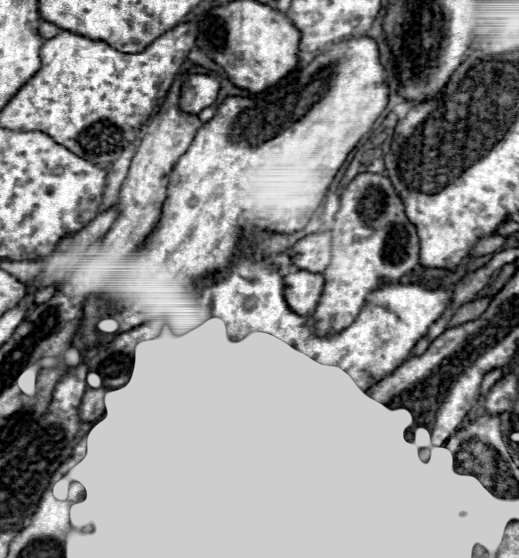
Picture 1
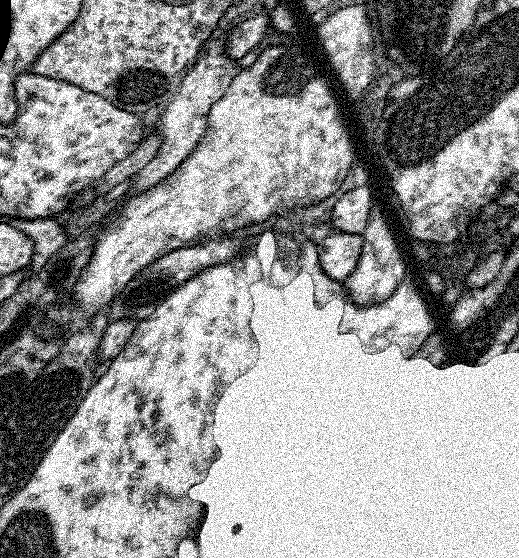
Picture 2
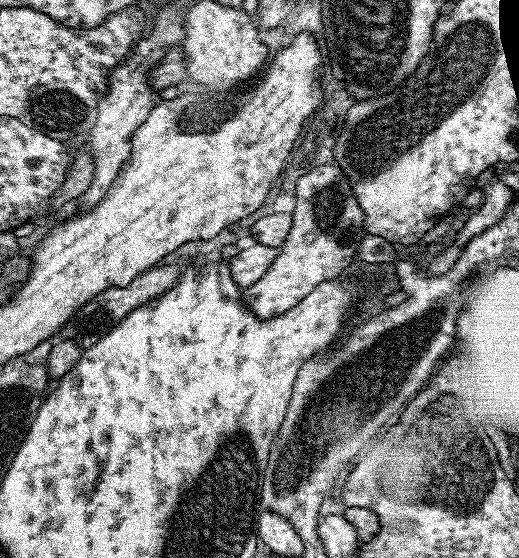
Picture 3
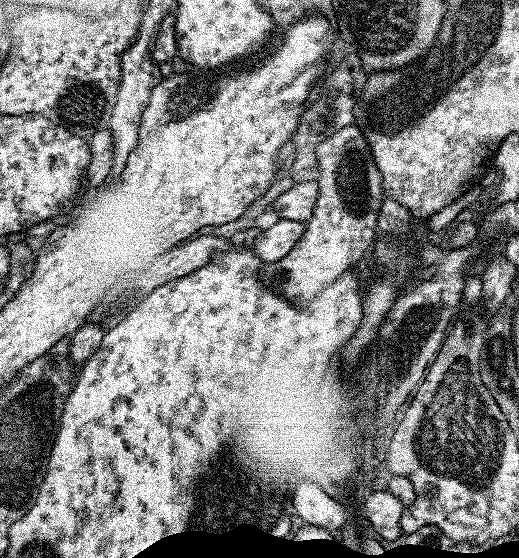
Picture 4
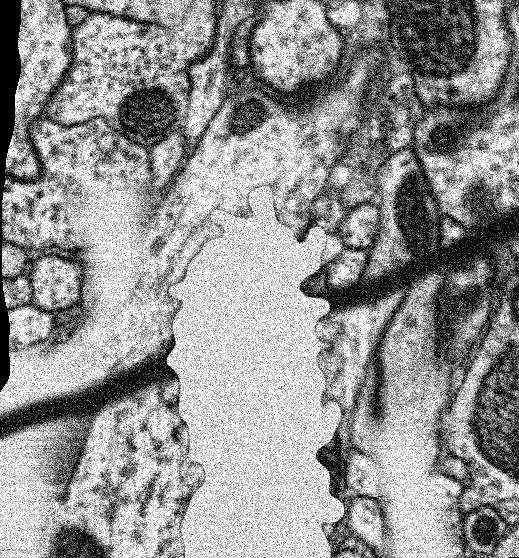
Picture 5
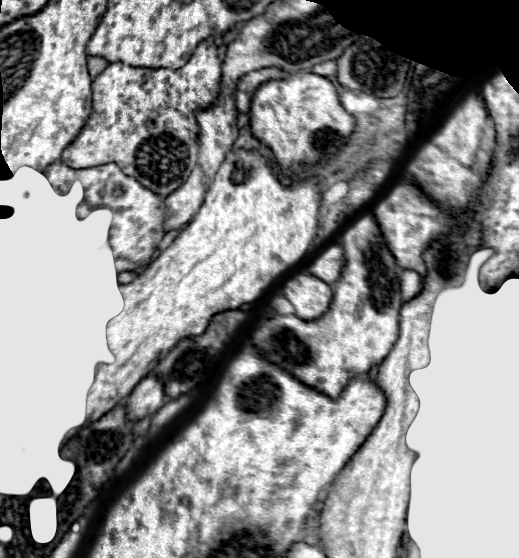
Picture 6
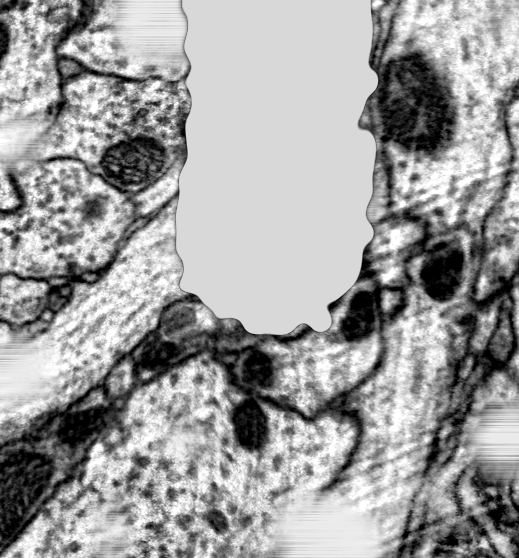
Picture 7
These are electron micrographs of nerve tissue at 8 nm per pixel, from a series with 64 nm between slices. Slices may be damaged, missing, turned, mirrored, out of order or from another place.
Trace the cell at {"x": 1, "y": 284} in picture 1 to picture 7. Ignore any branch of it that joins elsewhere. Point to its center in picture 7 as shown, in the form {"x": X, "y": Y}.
{"x": 17, "y": 301}

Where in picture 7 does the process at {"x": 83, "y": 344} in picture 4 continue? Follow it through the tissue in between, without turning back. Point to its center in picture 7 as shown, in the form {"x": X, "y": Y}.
{"x": 123, "y": 378}

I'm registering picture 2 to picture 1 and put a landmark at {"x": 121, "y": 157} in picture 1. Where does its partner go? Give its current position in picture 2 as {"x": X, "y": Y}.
{"x": 156, "y": 103}

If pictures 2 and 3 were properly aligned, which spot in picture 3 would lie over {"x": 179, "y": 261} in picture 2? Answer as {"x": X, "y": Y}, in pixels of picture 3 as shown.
{"x": 108, "y": 303}

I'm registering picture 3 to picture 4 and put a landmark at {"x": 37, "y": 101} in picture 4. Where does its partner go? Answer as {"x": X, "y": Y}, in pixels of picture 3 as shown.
{"x": 10, "y": 104}

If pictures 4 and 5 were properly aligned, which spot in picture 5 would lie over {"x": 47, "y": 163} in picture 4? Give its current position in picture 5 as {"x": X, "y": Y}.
{"x": 106, "y": 172}

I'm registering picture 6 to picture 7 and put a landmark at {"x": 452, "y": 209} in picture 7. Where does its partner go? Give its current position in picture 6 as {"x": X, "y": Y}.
{"x": 454, "y": 201}

